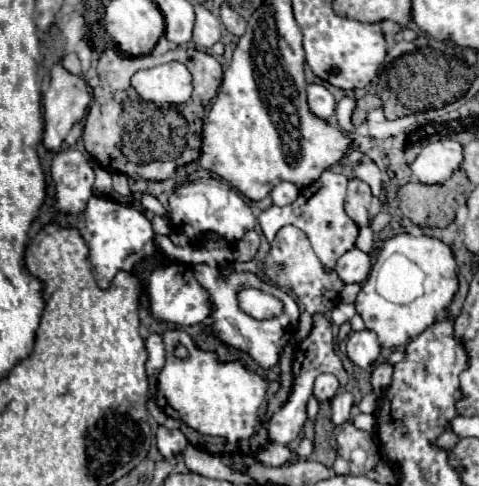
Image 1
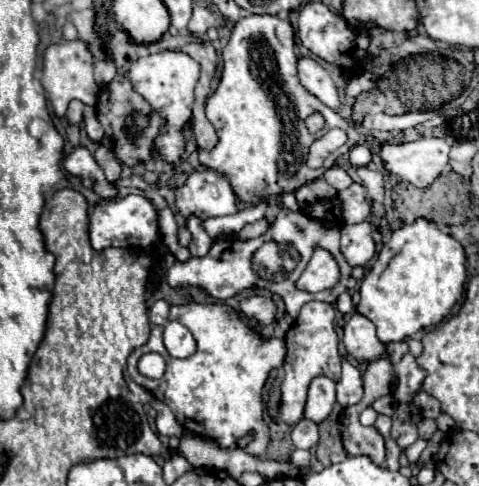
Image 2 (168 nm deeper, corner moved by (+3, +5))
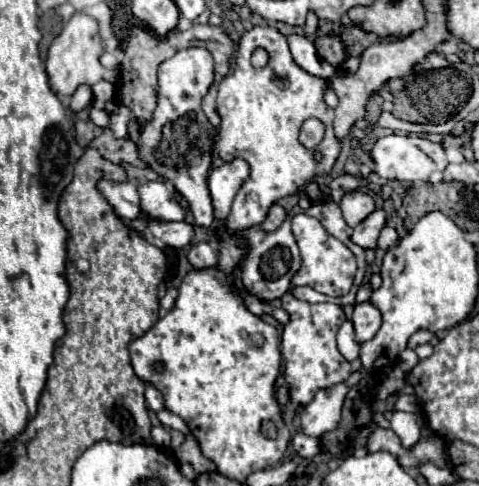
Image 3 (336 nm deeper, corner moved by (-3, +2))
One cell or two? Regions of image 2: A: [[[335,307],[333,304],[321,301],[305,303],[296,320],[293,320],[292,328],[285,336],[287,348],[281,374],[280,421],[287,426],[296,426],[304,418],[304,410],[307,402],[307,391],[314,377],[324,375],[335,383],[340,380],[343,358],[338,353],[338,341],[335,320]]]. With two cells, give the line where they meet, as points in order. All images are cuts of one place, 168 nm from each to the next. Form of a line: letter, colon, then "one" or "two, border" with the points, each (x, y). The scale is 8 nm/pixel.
A: one

